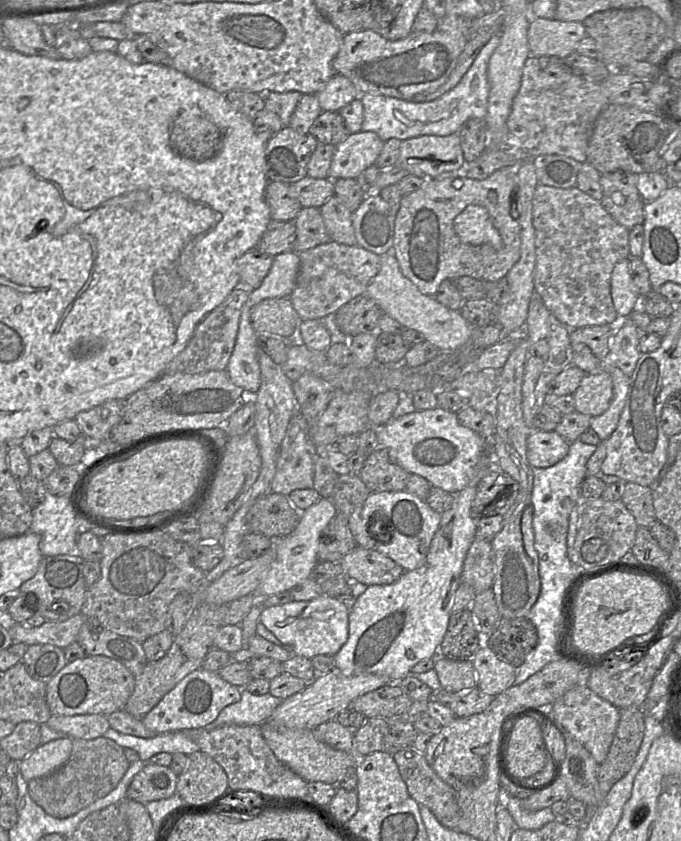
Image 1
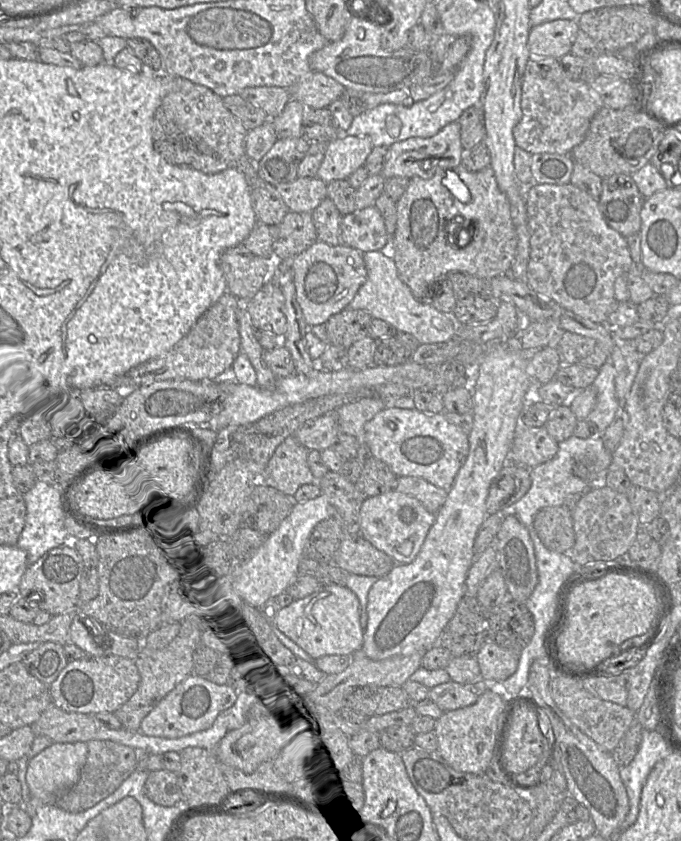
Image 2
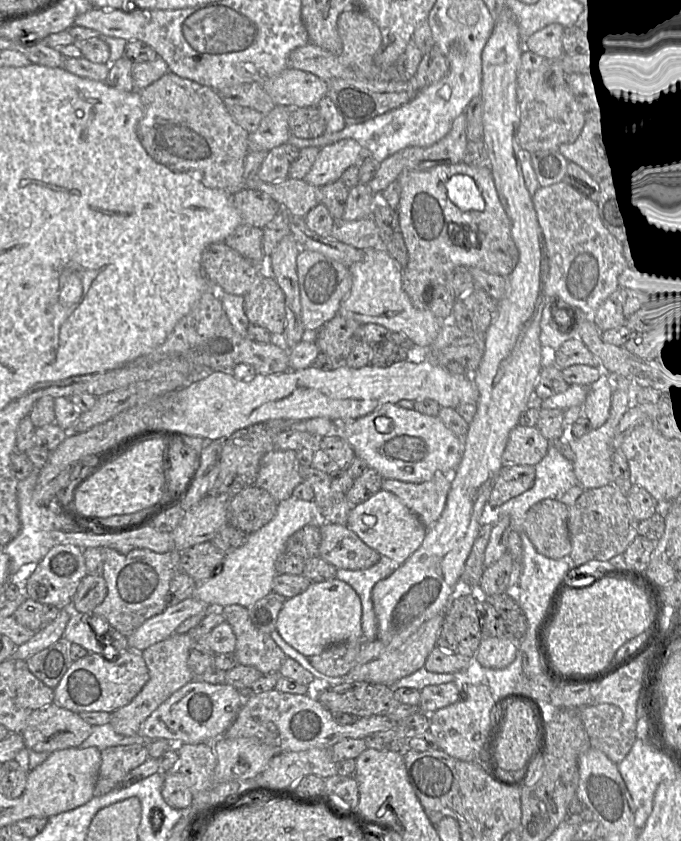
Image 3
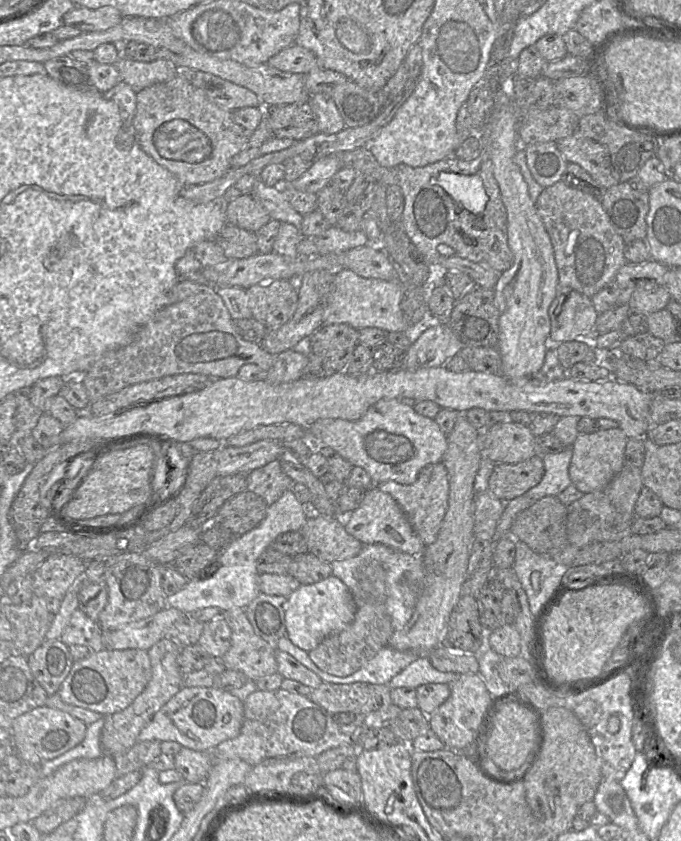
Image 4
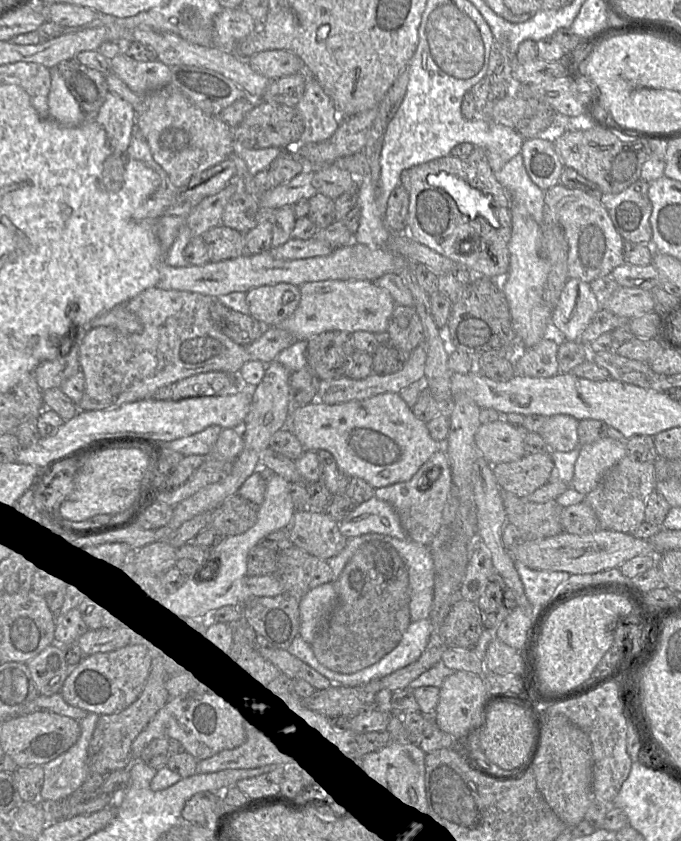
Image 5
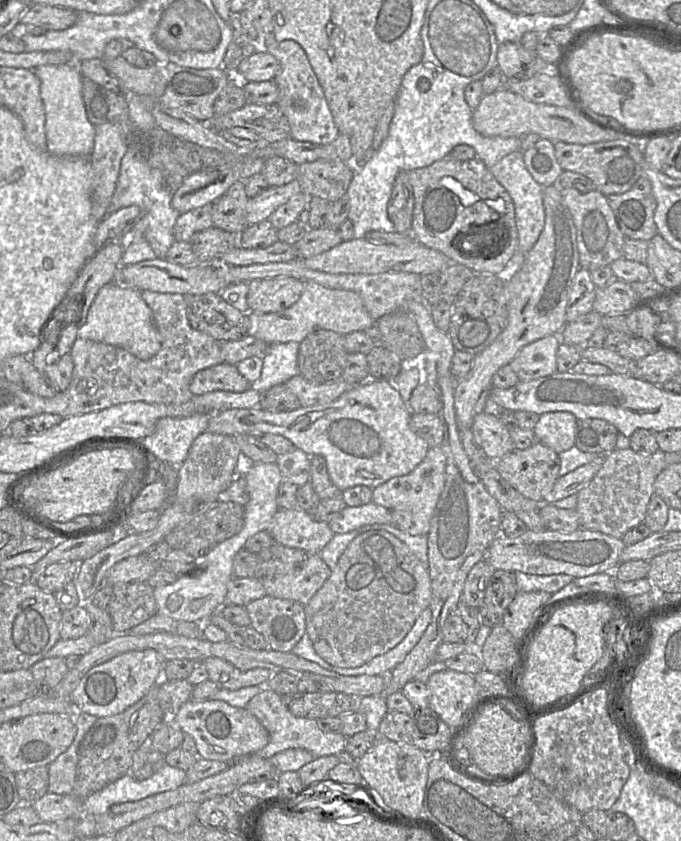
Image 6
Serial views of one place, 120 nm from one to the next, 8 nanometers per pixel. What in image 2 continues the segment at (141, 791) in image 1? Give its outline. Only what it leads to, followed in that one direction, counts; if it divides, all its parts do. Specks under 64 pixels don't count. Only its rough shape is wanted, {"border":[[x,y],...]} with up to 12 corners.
{"border":[[149,773],[144,793],[165,807],[182,800],[177,774]]}

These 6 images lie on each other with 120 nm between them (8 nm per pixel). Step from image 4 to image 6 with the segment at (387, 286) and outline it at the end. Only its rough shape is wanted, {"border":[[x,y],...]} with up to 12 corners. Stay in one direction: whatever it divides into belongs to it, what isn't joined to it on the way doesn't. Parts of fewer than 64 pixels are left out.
{"border":[[305,282],[274,313],[249,311],[248,335],[302,342],[316,329],[344,336],[376,325],[353,291]]}

